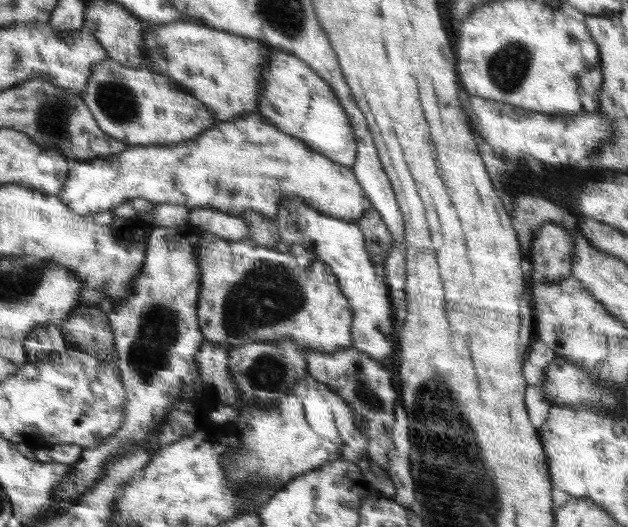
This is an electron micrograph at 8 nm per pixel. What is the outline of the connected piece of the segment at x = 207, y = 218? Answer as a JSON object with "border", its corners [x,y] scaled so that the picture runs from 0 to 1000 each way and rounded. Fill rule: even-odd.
{"border":[[[338,393],[301,395],[299,425],[322,433],[326,442],[338,442],[368,457],[398,457],[395,427],[382,410],[369,410]]]}

